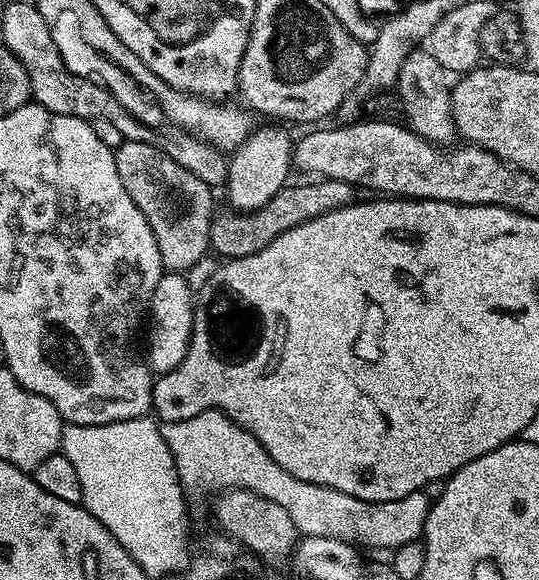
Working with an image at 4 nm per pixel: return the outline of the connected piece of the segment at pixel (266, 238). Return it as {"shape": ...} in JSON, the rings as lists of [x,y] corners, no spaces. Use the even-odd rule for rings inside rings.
{"shape":[[[333,178],[327,180],[312,180],[309,186],[283,186],[262,208],[251,211],[250,216],[244,212],[227,212],[213,217],[210,228],[210,247],[217,250],[221,259],[241,258],[247,254],[258,252],[270,244],[282,232],[290,232],[298,224],[306,220],[314,220],[319,214],[349,206],[354,200],[354,187],[349,182],[339,182]]]}

